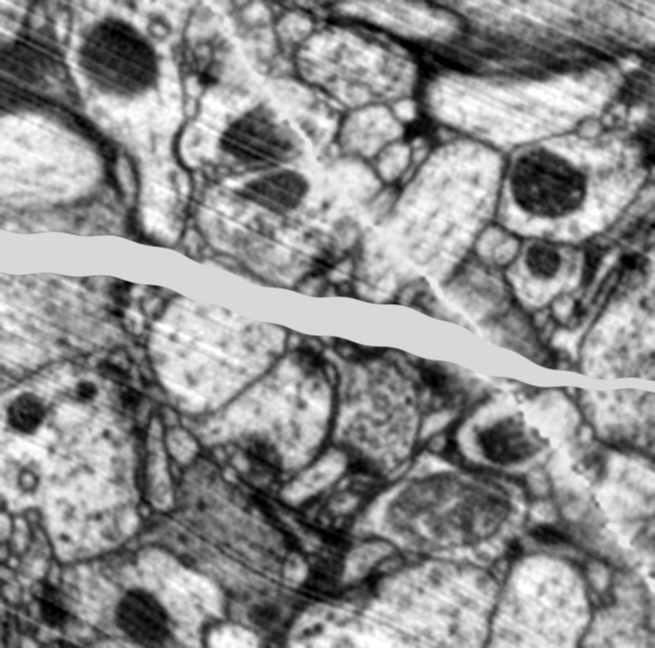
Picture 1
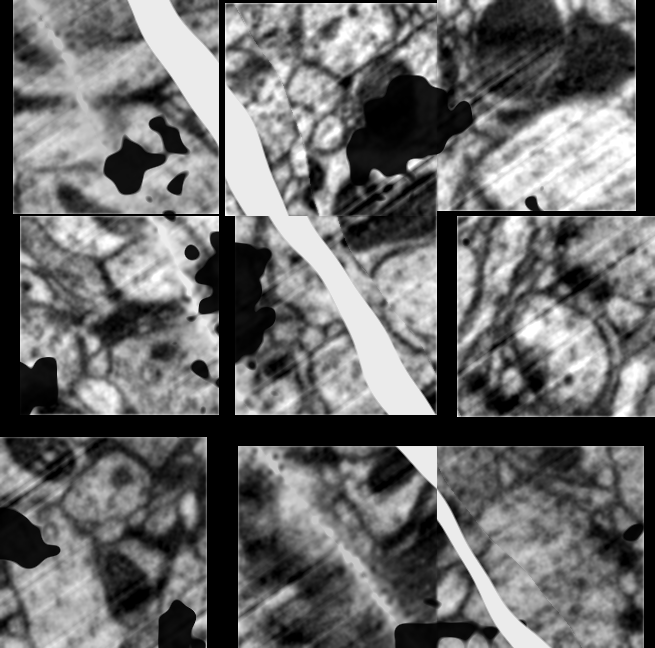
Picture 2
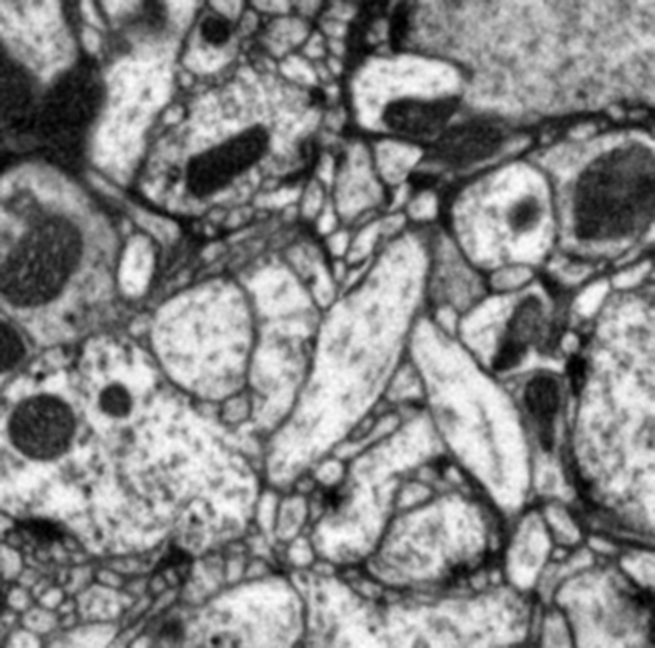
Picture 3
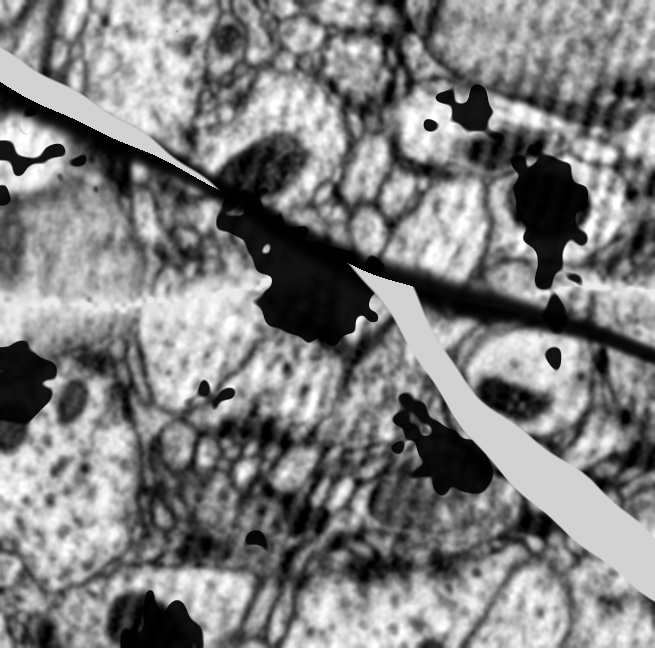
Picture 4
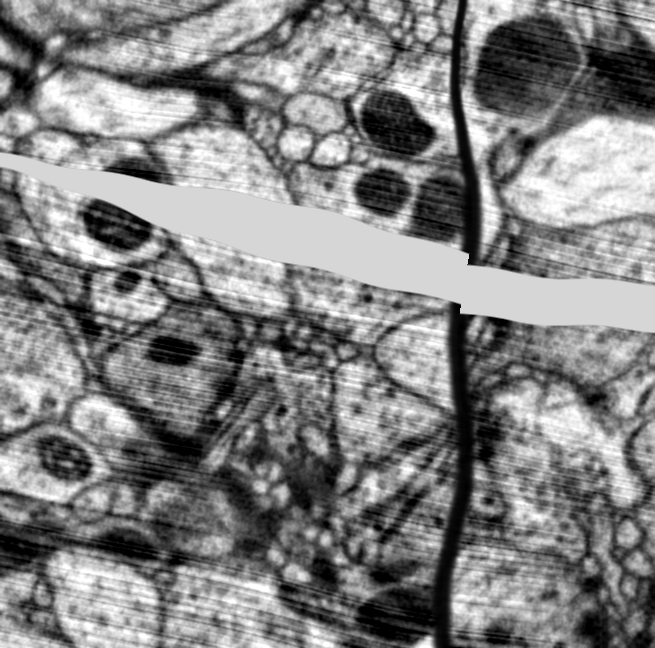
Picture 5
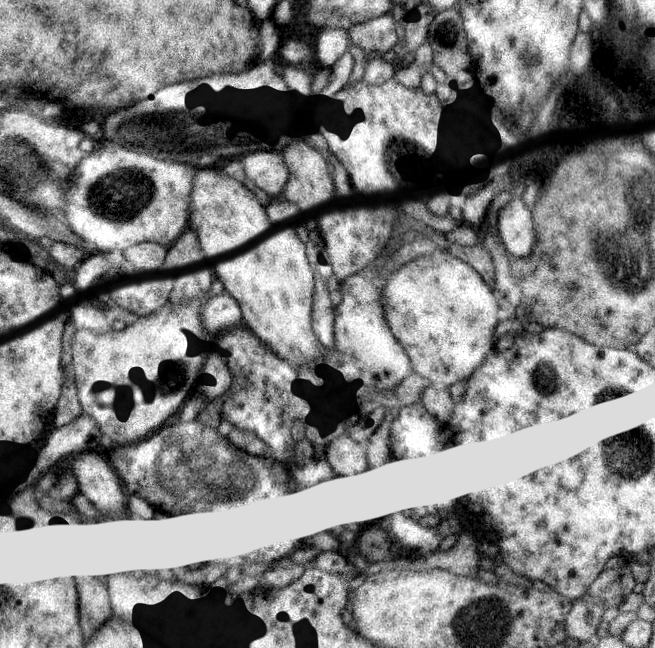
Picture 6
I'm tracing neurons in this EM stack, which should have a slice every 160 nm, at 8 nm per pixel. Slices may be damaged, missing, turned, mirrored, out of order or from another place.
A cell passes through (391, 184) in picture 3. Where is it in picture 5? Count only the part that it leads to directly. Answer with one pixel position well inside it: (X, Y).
(295, 143)

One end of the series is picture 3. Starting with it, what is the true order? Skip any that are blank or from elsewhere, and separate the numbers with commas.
3, 6, 4, 1, 5, 2

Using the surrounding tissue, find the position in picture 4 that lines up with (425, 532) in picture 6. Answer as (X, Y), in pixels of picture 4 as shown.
(211, 524)

